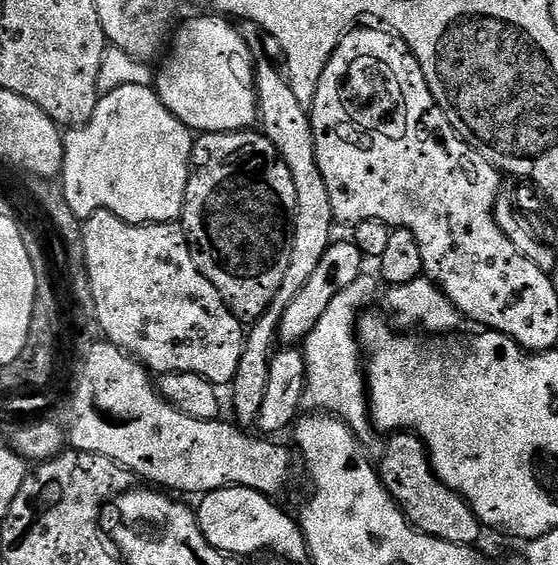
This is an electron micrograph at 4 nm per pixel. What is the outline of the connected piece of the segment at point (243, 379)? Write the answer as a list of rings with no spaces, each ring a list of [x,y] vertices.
[[[269,62],[263,63],[262,66],[260,63],[255,74],[257,111],[260,129],[269,137],[271,144],[275,144],[279,156],[283,156],[283,164],[287,164],[287,169],[291,172],[291,180],[295,184],[297,215],[293,221],[293,247],[291,264],[287,264],[287,276],[283,276],[283,284],[279,292],[275,292],[275,300],[271,300],[267,312],[263,312],[263,316],[259,316],[257,321],[248,327],[243,356],[239,360],[237,374],[231,383],[234,414],[232,417],[245,428],[252,427],[259,416],[259,408],[263,404],[263,396],[267,389],[269,361],[273,359],[275,347],[279,342],[277,329],[283,320],[283,314],[287,312],[295,296],[299,296],[307,280],[311,280],[315,268],[319,268],[319,260],[323,260],[327,248],[335,241],[331,195],[327,192],[323,172],[319,172],[319,160],[315,160],[315,136],[311,128],[309,110],[303,104],[299,104],[295,92],[283,77],[282,71],[278,70],[273,70]]]

